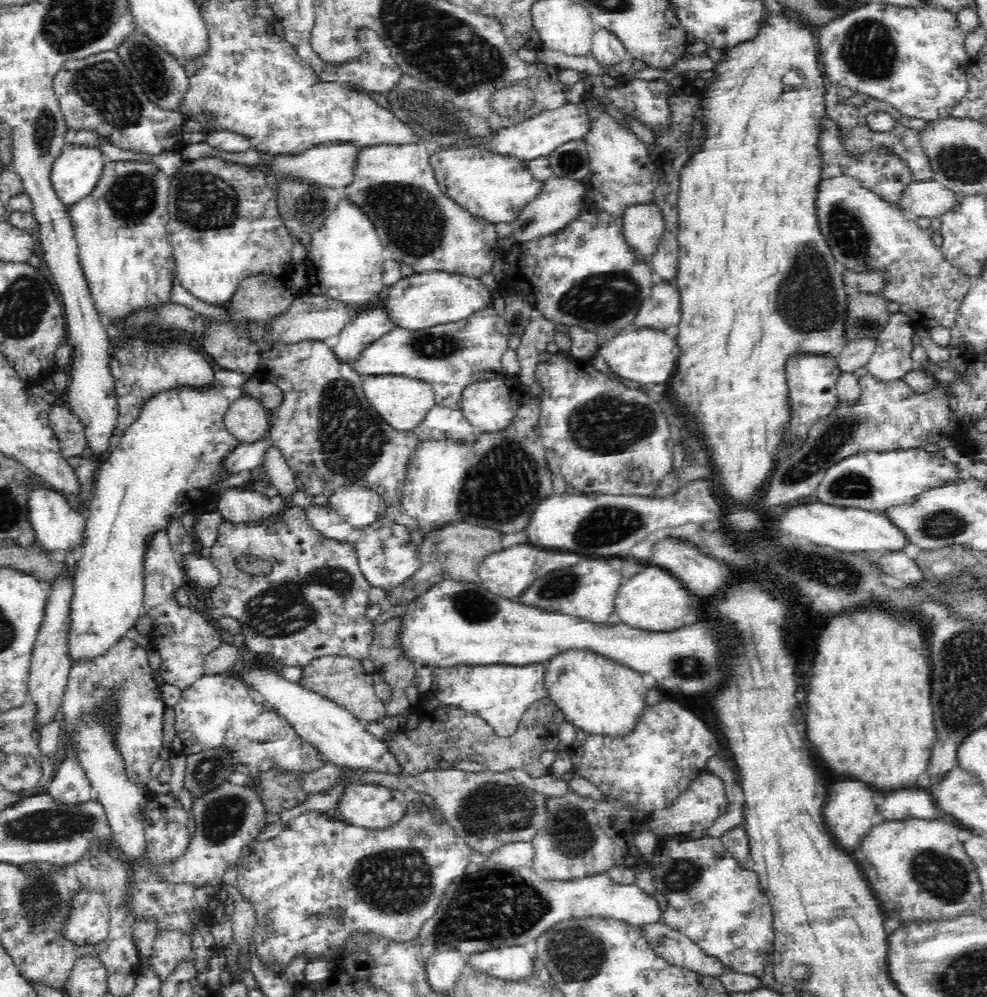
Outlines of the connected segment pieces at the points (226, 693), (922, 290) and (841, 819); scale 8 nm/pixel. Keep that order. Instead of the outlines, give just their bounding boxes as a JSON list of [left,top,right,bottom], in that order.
[[173,673,328,782],[815,176,969,329],[825,776,884,851]]

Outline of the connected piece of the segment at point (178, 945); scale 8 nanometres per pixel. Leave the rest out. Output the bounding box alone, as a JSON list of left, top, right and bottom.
[142,931,194,979]

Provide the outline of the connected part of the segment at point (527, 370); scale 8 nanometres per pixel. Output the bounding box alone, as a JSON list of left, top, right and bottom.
[517,314,555,380]

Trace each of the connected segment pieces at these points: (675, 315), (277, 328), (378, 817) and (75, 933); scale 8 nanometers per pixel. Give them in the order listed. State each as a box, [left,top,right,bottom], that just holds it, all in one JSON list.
[[631,282,681,331],[270,294,353,341],[333,781,407,829],[65,891,109,945]]

